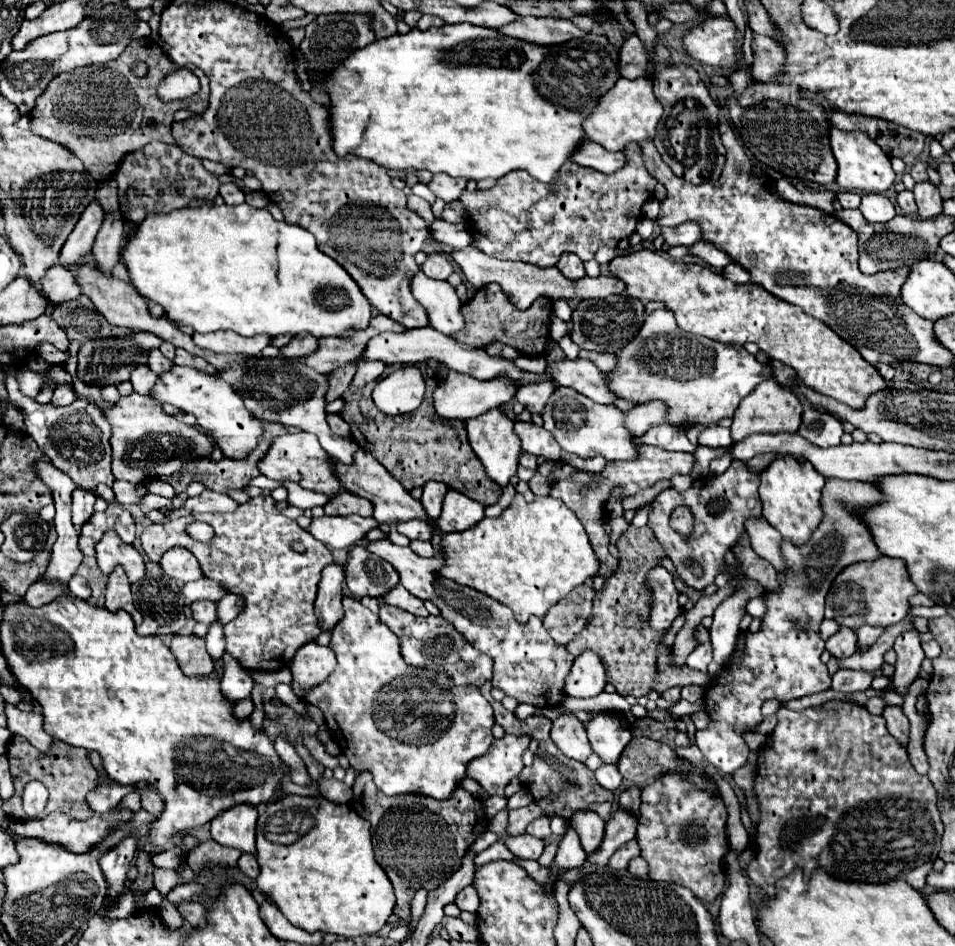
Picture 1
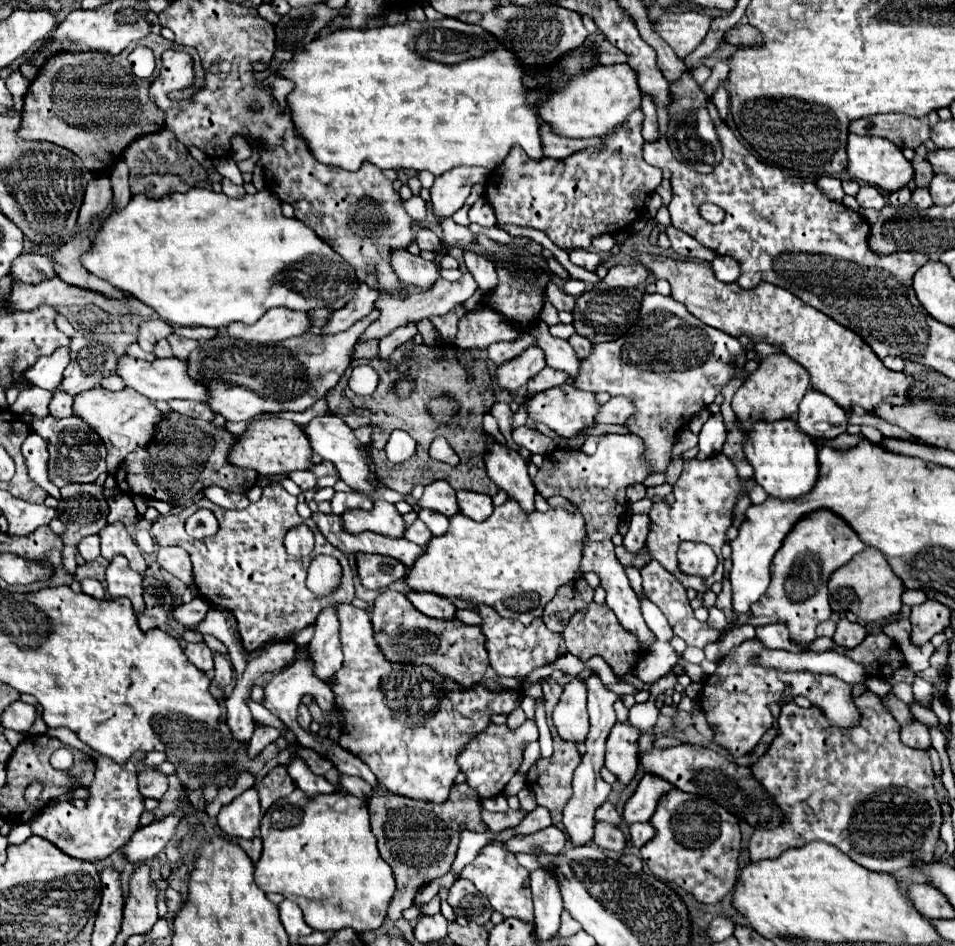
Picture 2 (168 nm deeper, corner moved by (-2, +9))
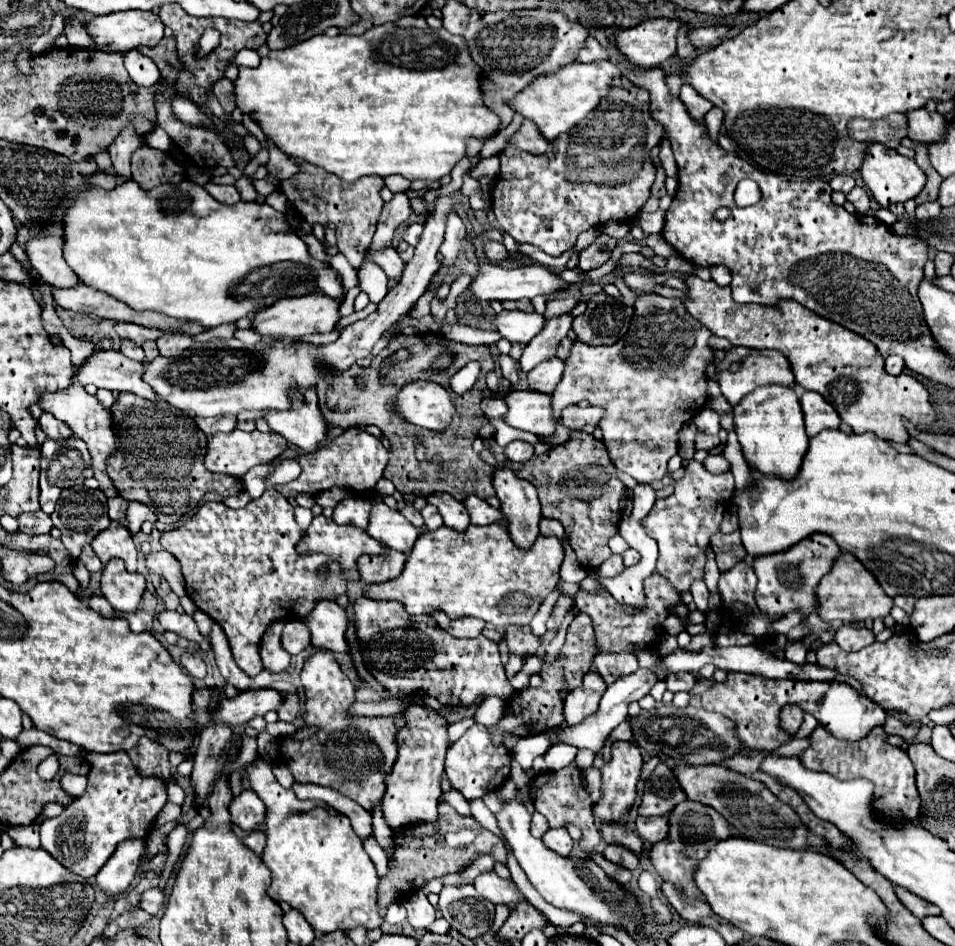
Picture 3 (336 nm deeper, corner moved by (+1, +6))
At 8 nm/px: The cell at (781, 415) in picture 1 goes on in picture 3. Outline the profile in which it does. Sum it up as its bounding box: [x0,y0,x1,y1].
[720,351,796,407]

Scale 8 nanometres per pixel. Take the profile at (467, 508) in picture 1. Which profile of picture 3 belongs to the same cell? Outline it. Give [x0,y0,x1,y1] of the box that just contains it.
[464,497,502,525]

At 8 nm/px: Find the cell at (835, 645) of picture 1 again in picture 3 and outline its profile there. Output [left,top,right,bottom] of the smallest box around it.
[834,625,874,651]

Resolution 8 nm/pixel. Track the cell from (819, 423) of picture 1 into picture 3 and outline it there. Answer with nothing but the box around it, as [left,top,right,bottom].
[800,391,840,437]

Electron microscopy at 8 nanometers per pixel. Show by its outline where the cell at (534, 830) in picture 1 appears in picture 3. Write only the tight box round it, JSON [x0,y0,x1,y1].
[532,813,548,837]

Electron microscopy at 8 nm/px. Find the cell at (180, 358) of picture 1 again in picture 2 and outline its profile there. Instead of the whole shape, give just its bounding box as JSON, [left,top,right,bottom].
[167,334,199,360]

